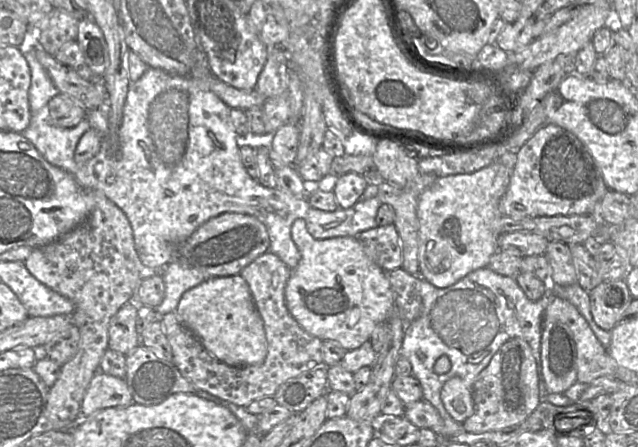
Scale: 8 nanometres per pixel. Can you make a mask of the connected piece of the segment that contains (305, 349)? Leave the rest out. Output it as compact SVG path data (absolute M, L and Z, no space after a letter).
M267 251L258 256L239 273L248 284L256 309L263 321L268 352L262 363L250 366L231 366L225 364L206 352L196 342L192 343L190 331L184 326L175 311L160 316L159 320L163 325L164 333L172 350L171 361L193 386L237 406L245 407L256 399L273 396L278 387L287 380L322 365L321 348L323 341L305 331L290 314L285 303L284 290L291 271L277 255Z

